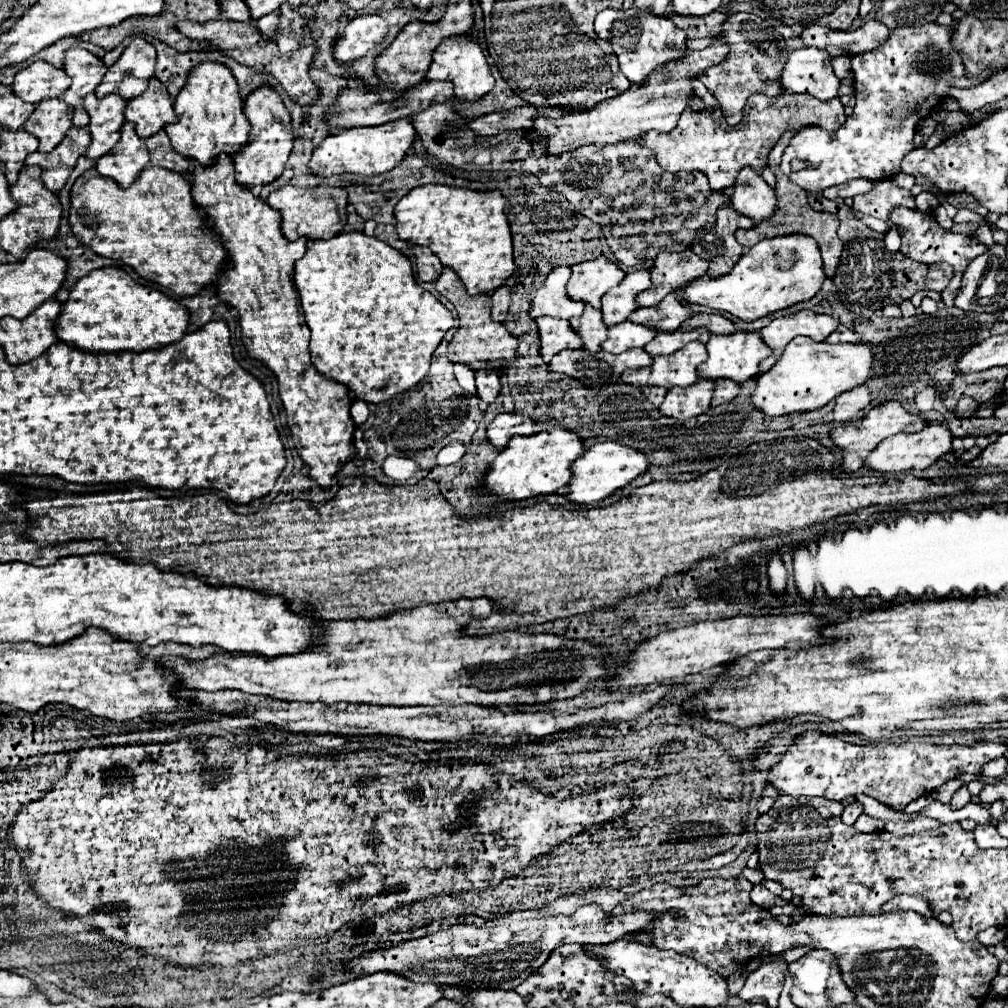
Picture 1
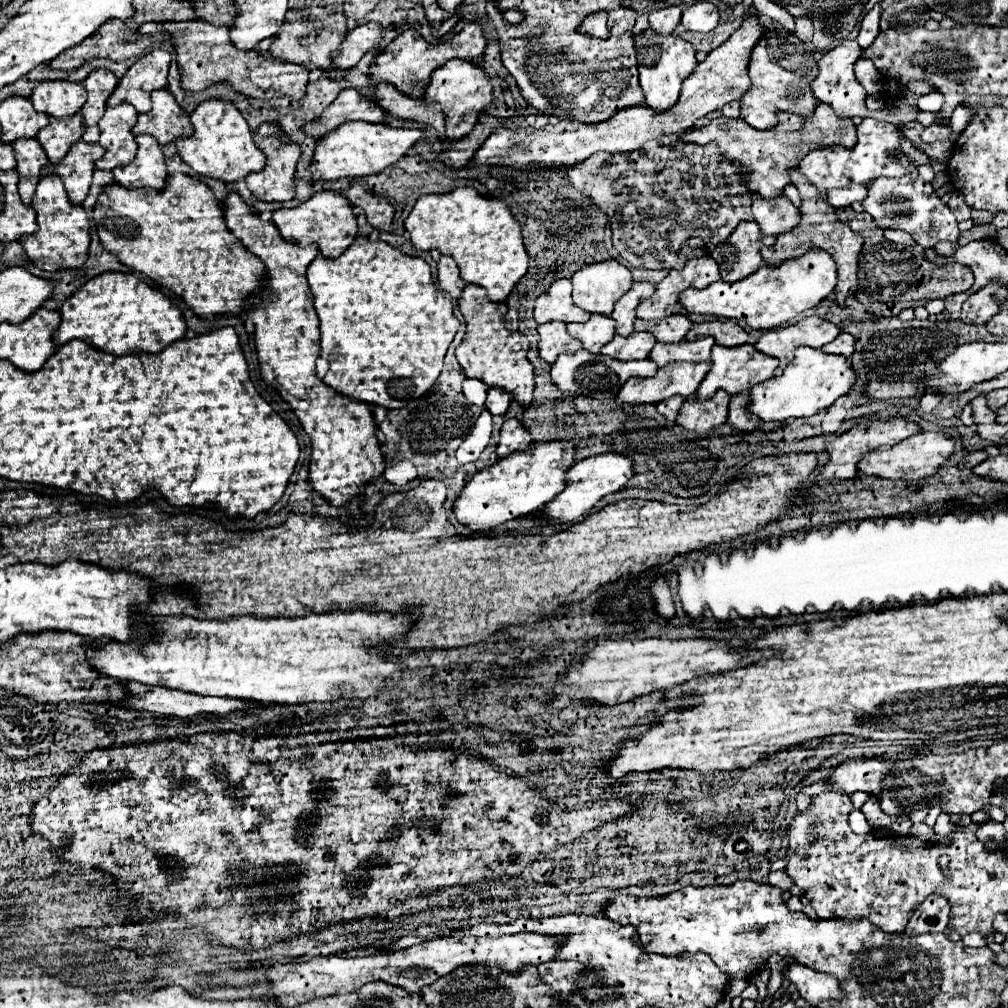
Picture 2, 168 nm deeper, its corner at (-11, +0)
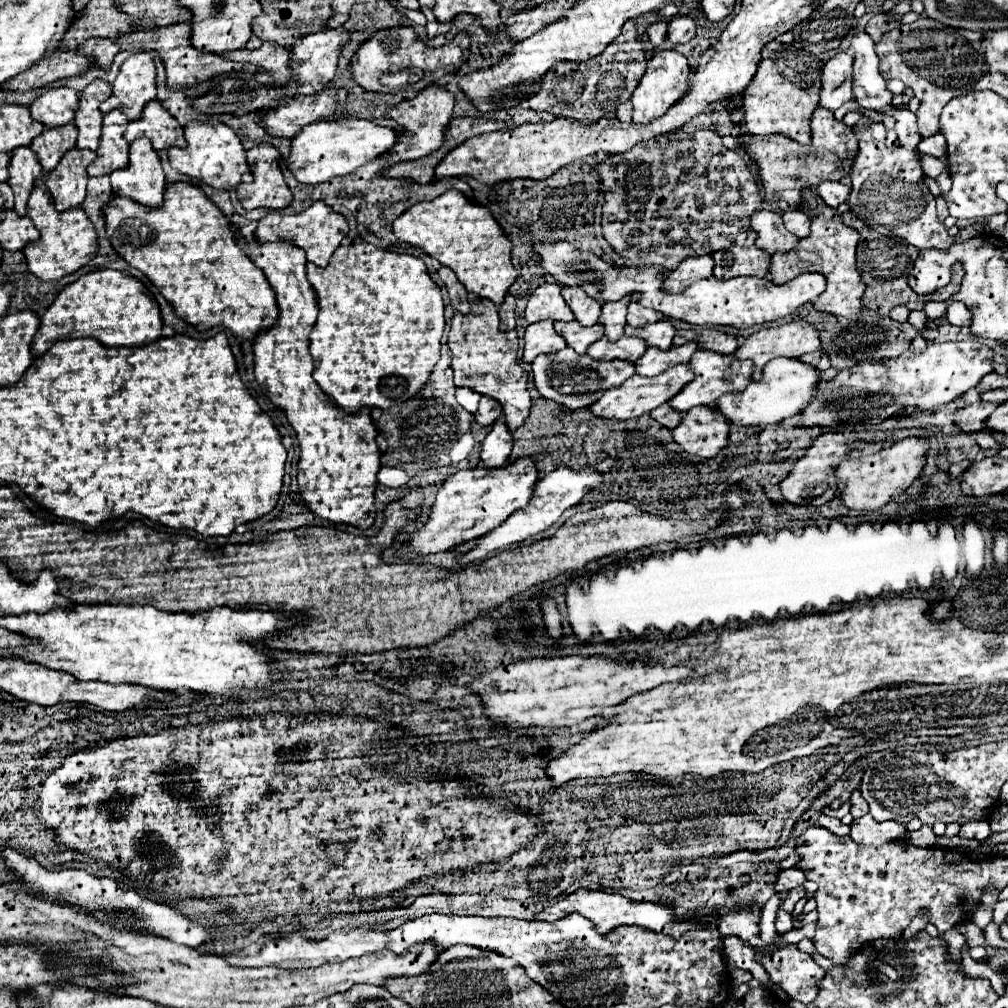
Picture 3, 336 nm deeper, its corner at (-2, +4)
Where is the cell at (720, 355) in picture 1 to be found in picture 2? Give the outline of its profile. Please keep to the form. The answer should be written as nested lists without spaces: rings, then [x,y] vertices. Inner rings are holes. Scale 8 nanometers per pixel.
[[[715,344],[713,350],[711,350],[711,364],[713,364],[711,370],[707,372],[705,380],[701,382],[701,386],[695,392],[695,398],[701,400],[701,402],[713,398],[717,390],[725,390],[731,396],[741,394],[741,392],[749,392],[755,384],[773,378],[773,372],[779,366],[777,358],[771,358],[771,356],[765,356],[765,354],[757,352],[751,344],[737,346],[737,348],[725,348],[725,346]]]

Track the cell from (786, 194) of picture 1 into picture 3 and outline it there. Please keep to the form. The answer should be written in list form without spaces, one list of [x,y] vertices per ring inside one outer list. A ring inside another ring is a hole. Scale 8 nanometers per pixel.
[[[804,190],[804,212],[812,220],[812,232],[806,238],[800,238],[798,248],[792,252],[776,252],[770,258],[770,278],[774,284],[784,284],[792,278],[796,278],[802,272],[820,272],[826,276],[828,288],[820,294],[816,302],[816,310],[844,316],[848,320],[860,316],[860,296],[864,294],[864,284],[860,280],[860,274],[856,270],[856,244],[860,240],[858,232],[850,226],[844,226],[840,220],[840,214],[836,208],[826,206],[820,196],[816,196],[812,190]]]

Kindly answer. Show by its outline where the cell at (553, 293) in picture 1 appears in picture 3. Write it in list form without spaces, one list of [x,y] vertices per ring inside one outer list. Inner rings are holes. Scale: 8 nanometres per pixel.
[[[542,284],[538,286],[528,300],[524,318],[528,322],[540,320],[574,320],[574,312],[570,312],[568,304],[560,294],[558,284]]]

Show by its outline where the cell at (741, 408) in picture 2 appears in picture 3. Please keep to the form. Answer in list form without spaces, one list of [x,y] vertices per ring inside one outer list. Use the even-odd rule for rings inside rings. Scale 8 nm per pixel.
[[[730,422],[730,442],[734,442],[734,444],[744,442],[748,436],[752,436],[756,432],[758,432],[758,428],[740,428],[740,426]]]

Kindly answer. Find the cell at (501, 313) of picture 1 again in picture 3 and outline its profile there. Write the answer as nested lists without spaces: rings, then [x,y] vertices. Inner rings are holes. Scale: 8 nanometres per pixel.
[[[506,294],[498,312],[500,314],[500,330],[514,330],[514,296],[512,294]]]

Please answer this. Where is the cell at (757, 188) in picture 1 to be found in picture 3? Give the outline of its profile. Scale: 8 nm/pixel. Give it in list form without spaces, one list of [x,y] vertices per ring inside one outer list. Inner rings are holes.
[[[758,210],[752,214],[752,230],[758,234],[756,244],[764,248],[768,254],[772,252],[788,252],[796,248],[798,236],[786,230],[782,222],[782,214],[772,210]]]

